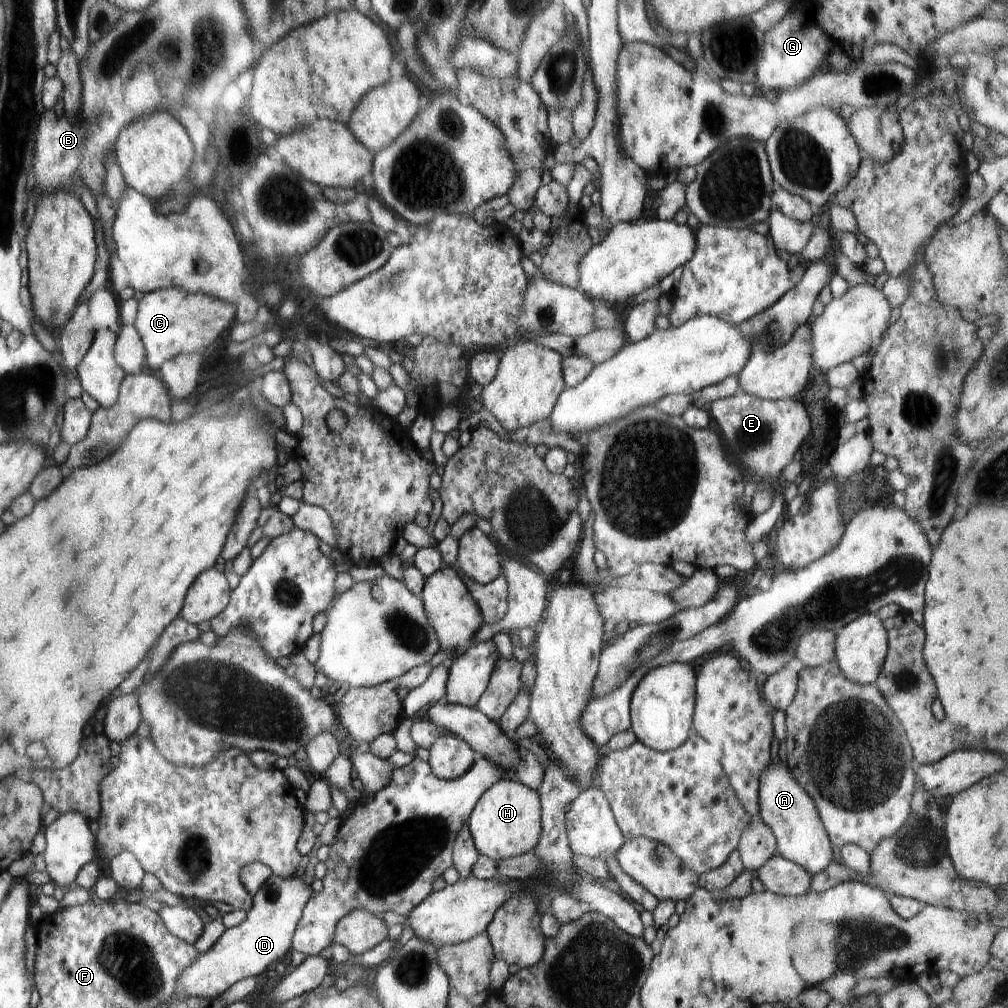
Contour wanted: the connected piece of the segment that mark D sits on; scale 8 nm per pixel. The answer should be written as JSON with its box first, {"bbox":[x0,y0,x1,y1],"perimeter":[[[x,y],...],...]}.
{"bbox":[174,871,314,1000],"perimeter":[[[307,871],[303,876],[290,876],[288,880],[282,880],[278,876],[271,875],[260,889],[253,896],[252,906],[246,914],[246,918],[234,928],[227,928],[224,934],[220,936],[220,940],[206,952],[200,954],[186,970],[180,972],[180,976],[176,978],[176,986],[174,986],[174,996],[180,1000],[186,1000],[190,996],[196,998],[216,999],[224,994],[232,985],[238,981],[250,977],[256,977],[264,972],[267,968],[278,966],[285,954],[292,951],[292,936],[296,932],[296,924],[302,918],[302,908],[306,906],[306,902],[312,898],[314,890],[312,890],[312,872]]]}

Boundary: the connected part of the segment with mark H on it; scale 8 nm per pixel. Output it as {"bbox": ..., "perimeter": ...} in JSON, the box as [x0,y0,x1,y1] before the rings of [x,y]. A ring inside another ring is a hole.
{"bbox":[468,778,542,860],"perimeter":[[[514,778],[500,780],[480,796],[468,824],[476,850],[488,858],[504,860],[533,851],[542,836],[539,793]]]}

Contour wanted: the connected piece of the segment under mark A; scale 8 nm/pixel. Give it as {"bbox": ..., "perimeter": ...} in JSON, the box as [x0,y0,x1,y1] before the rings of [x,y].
{"bbox":[758,757,833,875],"perimeter":[[[779,757],[771,760],[768,768],[760,774],[758,796],[759,816],[777,839],[778,854],[802,866],[811,875],[826,870],[833,861],[833,846],[820,820],[818,808]]]}

